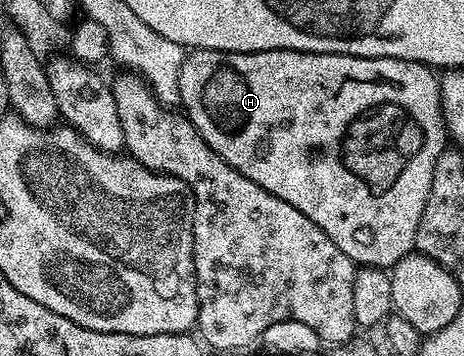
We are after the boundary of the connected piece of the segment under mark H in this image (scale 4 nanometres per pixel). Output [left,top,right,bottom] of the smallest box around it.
[179,48,447,270]

